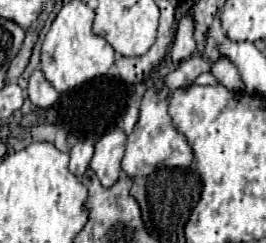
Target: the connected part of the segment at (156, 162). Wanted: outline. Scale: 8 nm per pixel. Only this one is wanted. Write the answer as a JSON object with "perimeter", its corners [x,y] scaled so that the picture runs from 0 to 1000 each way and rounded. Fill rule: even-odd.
{"perimeter":[[[617,354],[609,379],[586,379],[579,362],[556,362],[534,420],[526,420],[526,486],[519,510],[504,519],[496,551],[481,560],[481,593],[474,593],[474,634],[459,658],[459,700],[489,724],[556,724],[571,716],[586,691],[602,683],[647,683],[647,691],[707,691],[722,675],[722,626],[714,601],[699,593],[699,568],[654,535],[647,494],[624,461],[632,395],[639,362]]]}

